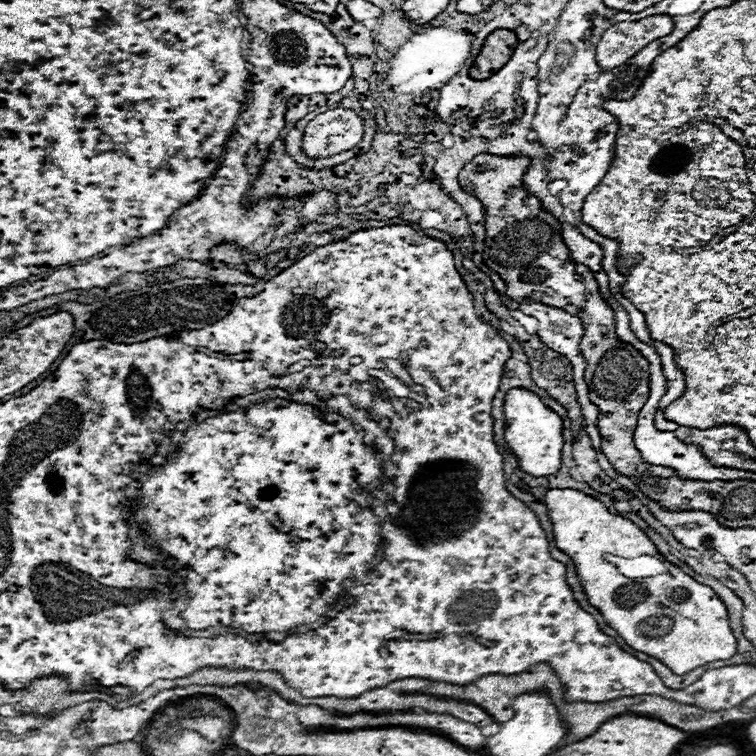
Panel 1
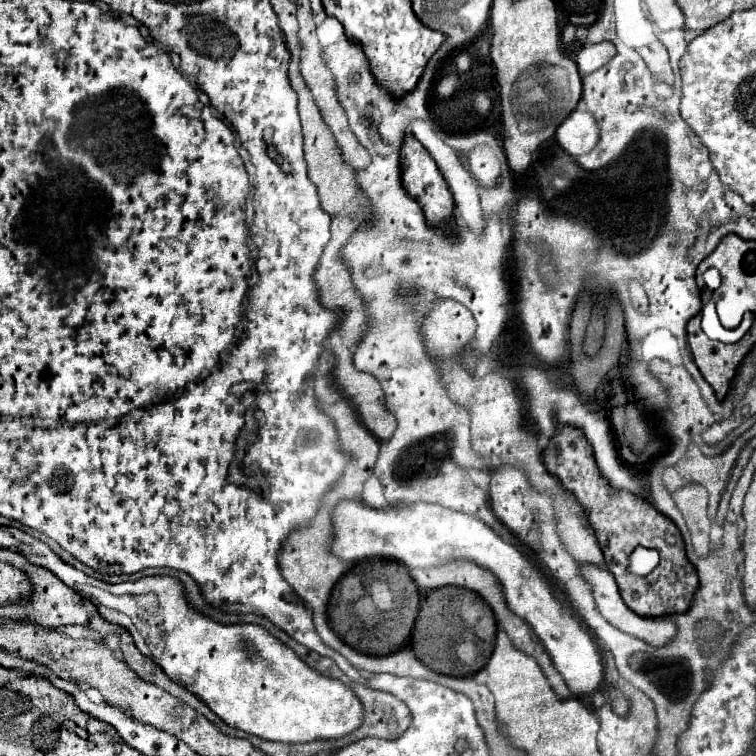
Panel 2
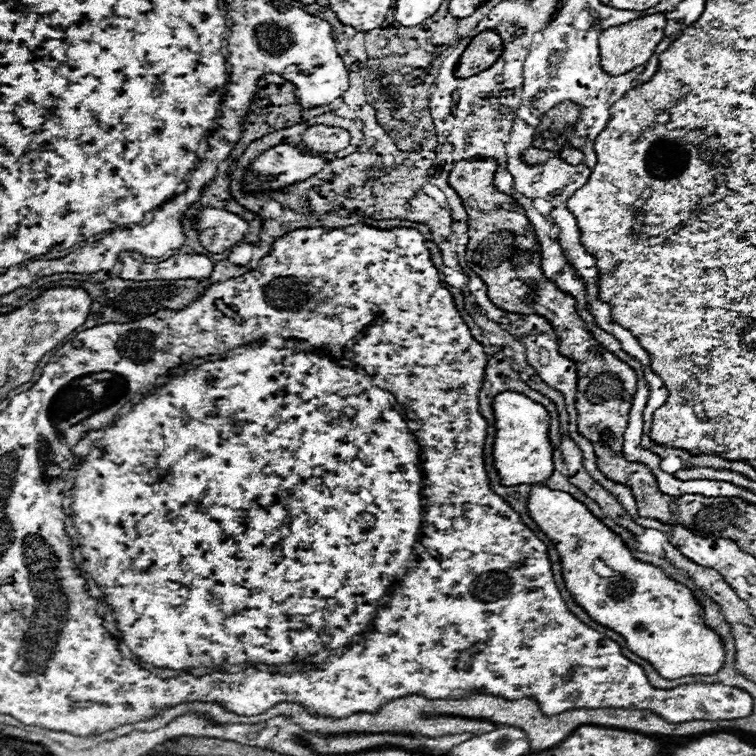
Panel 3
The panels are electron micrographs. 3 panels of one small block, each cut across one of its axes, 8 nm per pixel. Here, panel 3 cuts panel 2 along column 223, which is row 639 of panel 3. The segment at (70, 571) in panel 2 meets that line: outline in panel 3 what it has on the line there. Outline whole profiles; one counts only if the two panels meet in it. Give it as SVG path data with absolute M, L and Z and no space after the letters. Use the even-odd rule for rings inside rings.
M532 486L528 510L534 522L540 526L540 530L554 542L560 554L566 588L570 590L578 606L582 606L590 614L590 618L600 626L618 632L626 640L626 646L640 658L648 660L658 670L658 674L662 674L662 678L716 674L724 666L724 648L720 636L704 624L704 610L694 600L692 592L686 586L668 578L660 568L634 560L630 550L624 546L622 538L618 538L618 534L606 528L582 502L574 500L568 492L550 490L546 486ZM594 560L602 560L606 566L612 566L612 570L620 572L620 576L628 582L616 582L616 578L600 578L592 568Z

